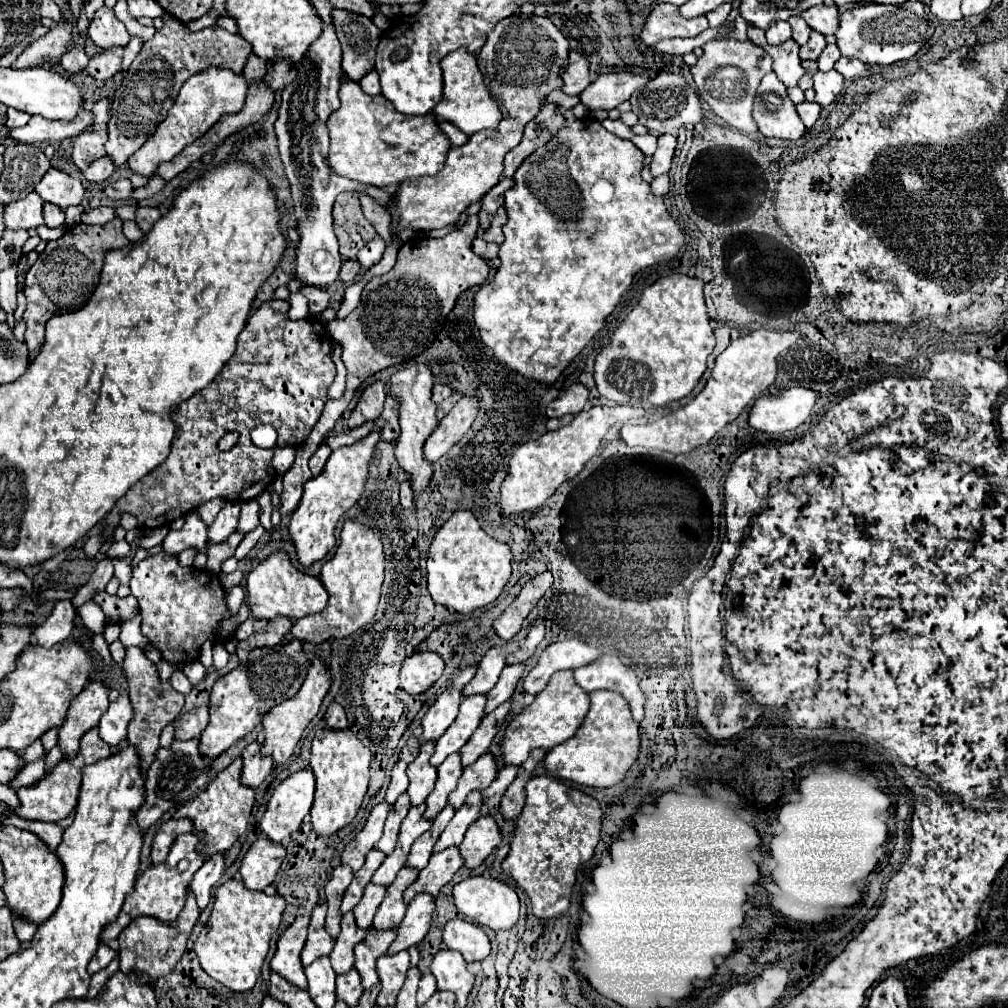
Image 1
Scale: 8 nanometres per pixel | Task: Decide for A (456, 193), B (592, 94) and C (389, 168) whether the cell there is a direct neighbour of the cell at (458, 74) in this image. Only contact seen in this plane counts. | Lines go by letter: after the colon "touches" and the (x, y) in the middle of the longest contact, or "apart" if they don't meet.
A: touches (491, 95)
B: apart
C: touches (435, 115)

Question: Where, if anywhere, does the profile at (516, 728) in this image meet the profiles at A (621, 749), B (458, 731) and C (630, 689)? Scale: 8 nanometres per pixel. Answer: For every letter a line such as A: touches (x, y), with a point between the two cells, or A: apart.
A: touches (578, 727)
B: apart
C: touches (579, 684)

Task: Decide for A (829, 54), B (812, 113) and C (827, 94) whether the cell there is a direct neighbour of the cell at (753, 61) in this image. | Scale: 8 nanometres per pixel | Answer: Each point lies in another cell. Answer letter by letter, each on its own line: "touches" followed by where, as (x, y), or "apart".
A: apart
B: apart
C: apart

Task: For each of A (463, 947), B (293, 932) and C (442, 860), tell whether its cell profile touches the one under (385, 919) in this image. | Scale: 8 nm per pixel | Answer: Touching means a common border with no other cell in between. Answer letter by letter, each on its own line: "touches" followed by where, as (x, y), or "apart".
A: apart
B: apart
C: touches (409, 886)

